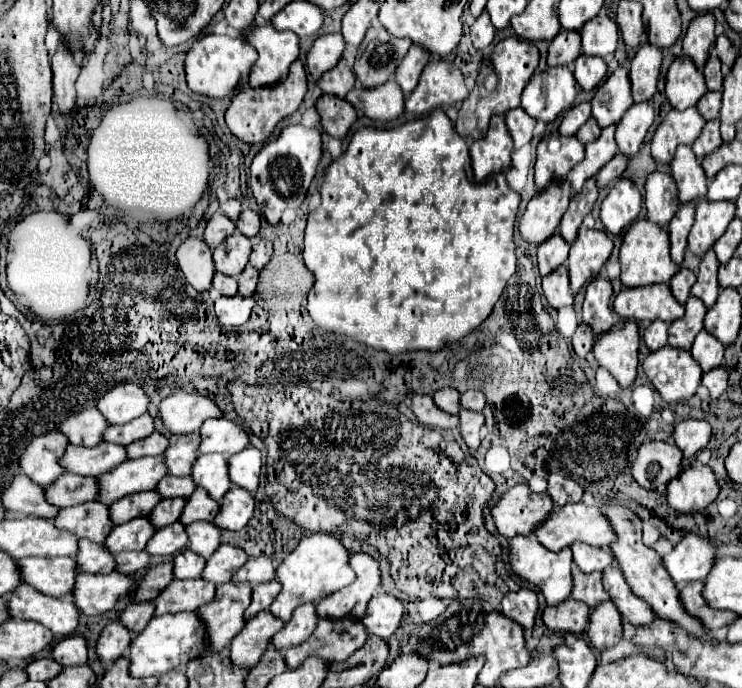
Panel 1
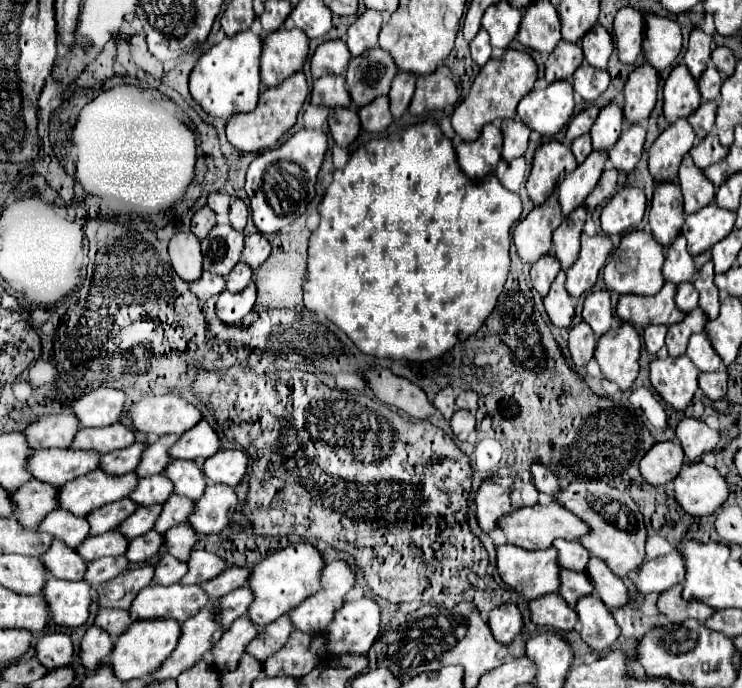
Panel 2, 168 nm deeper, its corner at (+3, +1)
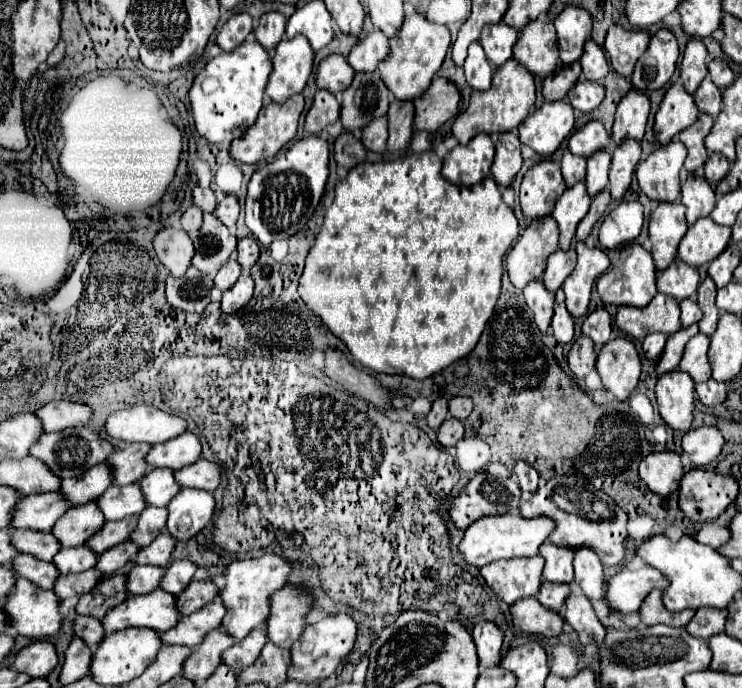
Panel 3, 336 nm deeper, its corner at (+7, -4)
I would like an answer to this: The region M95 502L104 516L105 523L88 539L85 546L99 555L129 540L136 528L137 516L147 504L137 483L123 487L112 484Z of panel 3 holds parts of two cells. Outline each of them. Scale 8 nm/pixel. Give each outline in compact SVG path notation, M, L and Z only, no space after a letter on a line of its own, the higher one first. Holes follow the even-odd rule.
M137 483L123 487L112 484L95 502L105 521L118 521L132 515L138 516L147 506Z
M136 515L118 521L105 521L102 528L88 539L85 546L91 548L91 551L98 555L103 551L111 550L111 547L129 540L129 536L135 530L136 524Z

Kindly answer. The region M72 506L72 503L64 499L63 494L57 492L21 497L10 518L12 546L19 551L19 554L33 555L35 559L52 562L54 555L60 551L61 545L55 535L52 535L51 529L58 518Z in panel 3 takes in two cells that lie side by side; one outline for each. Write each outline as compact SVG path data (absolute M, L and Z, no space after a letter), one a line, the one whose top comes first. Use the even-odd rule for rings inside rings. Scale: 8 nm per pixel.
M57 492L23 496L12 511L10 530L51 531L58 518L72 506Z
M32 529L10 530L12 546L19 554L33 555L35 559L52 562L60 551L60 542L51 531L33 531Z

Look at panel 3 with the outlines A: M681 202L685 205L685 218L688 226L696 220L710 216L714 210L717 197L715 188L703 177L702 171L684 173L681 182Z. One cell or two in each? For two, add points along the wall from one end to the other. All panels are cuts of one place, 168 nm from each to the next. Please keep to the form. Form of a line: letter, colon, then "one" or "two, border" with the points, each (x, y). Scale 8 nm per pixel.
A: one

